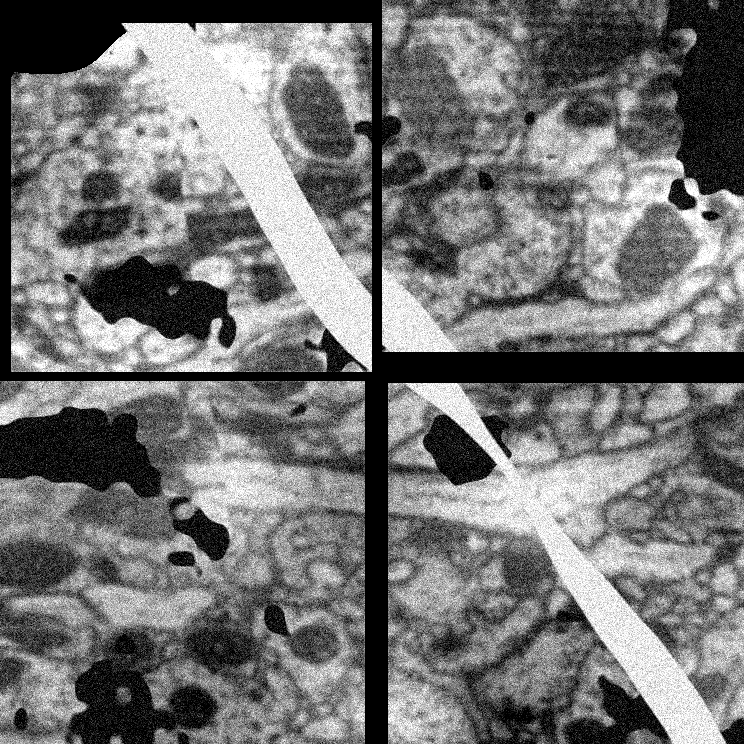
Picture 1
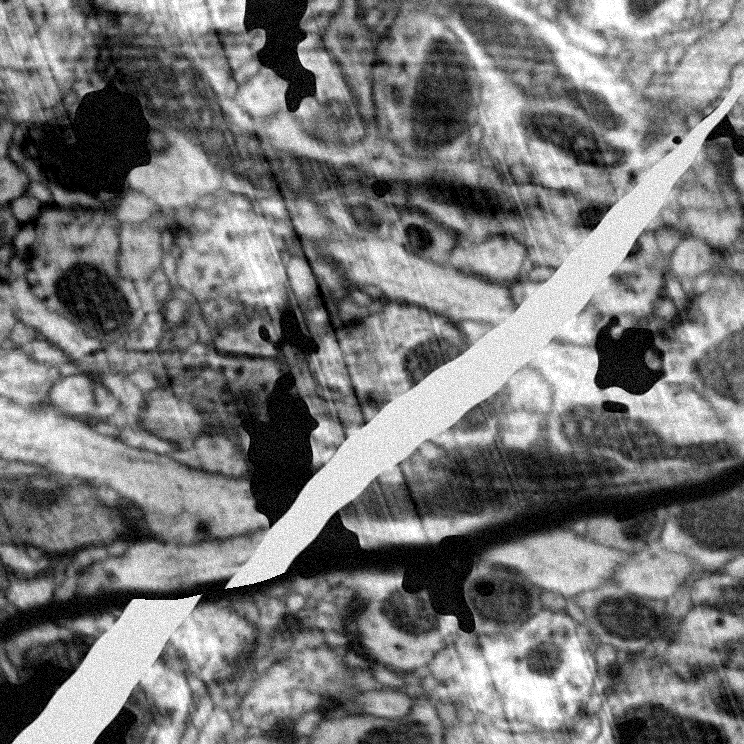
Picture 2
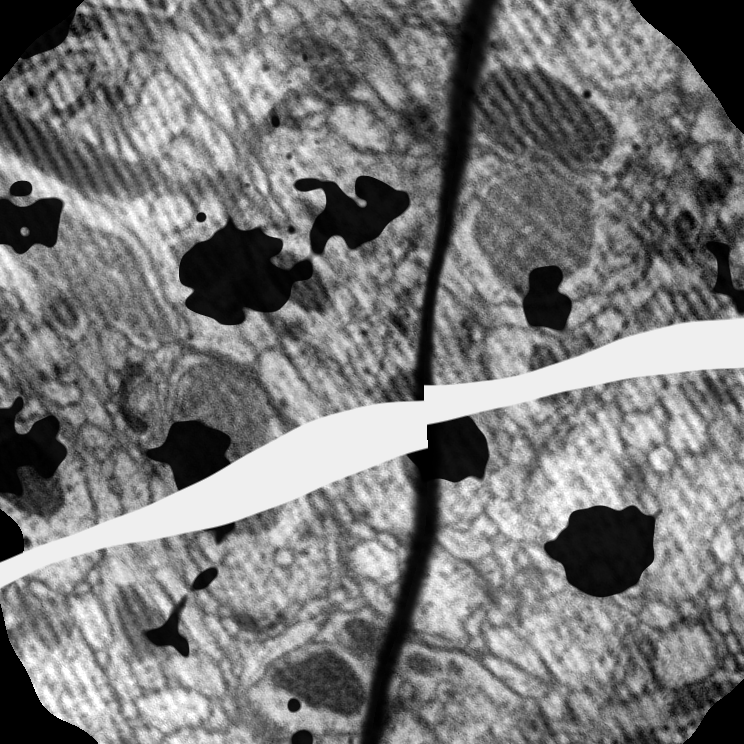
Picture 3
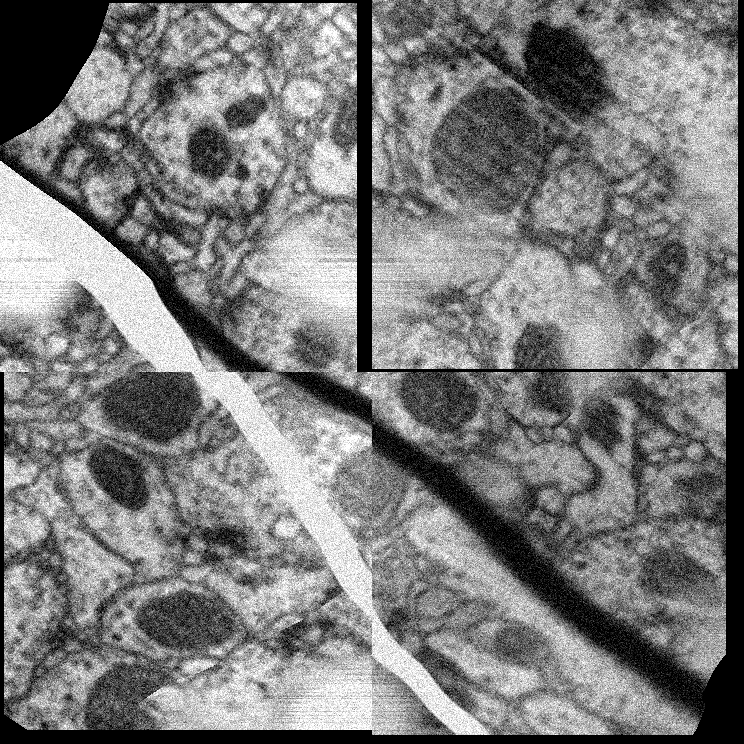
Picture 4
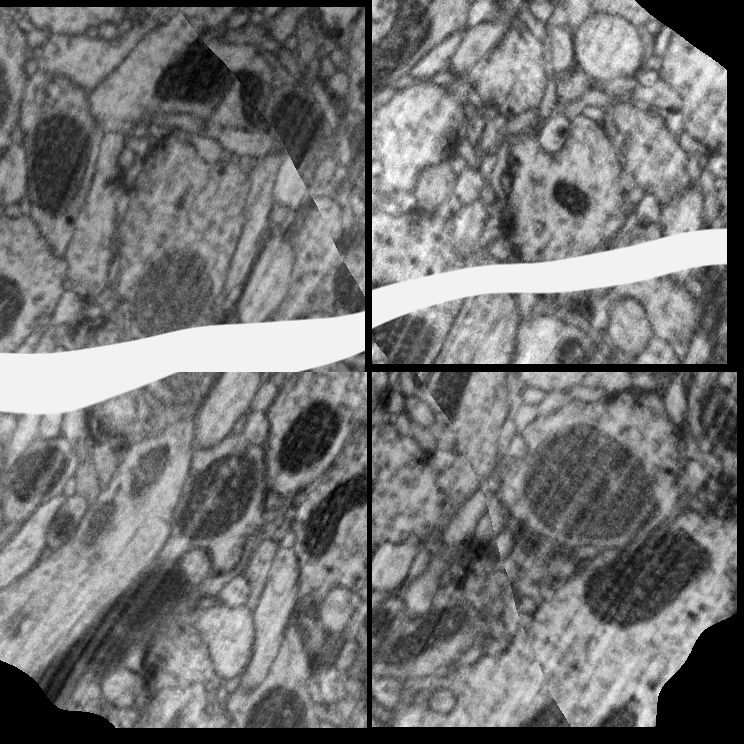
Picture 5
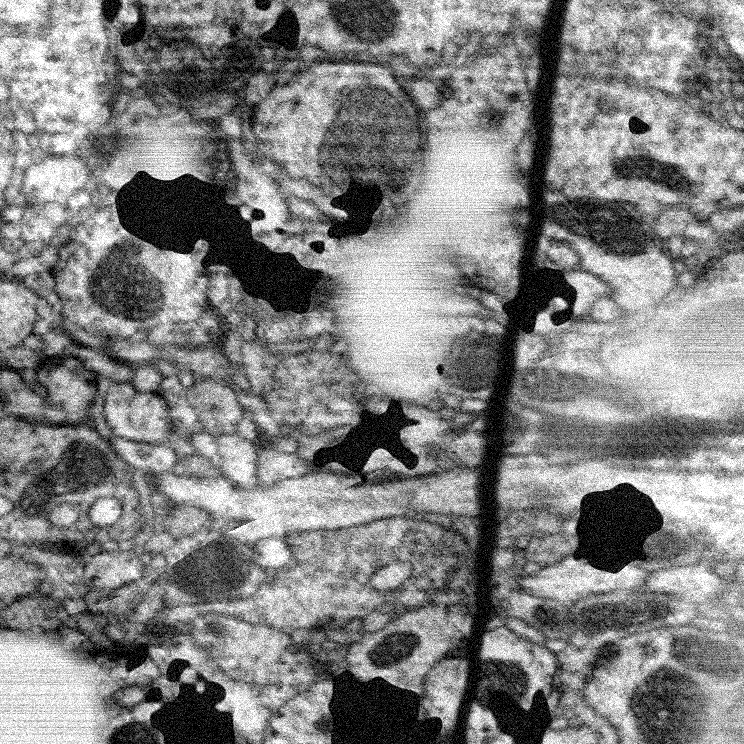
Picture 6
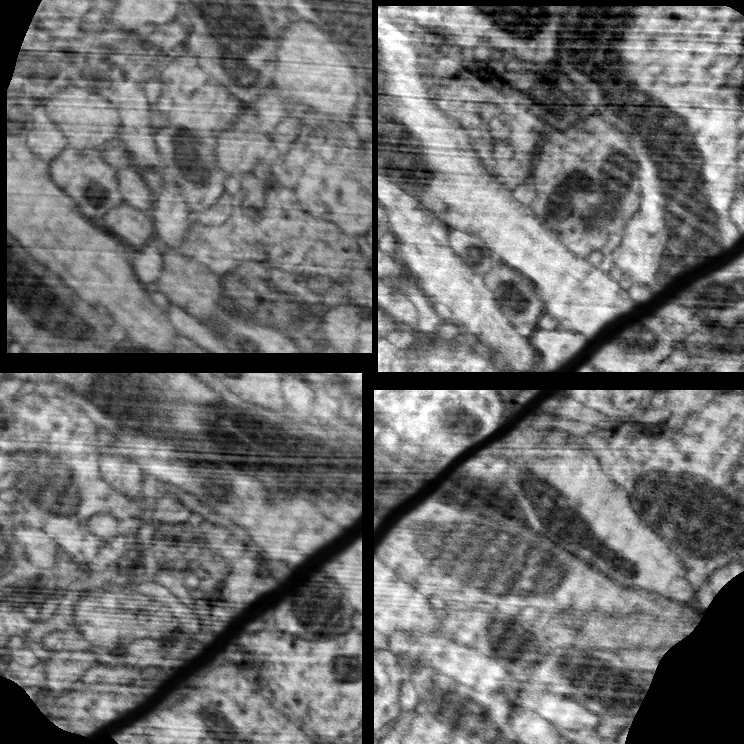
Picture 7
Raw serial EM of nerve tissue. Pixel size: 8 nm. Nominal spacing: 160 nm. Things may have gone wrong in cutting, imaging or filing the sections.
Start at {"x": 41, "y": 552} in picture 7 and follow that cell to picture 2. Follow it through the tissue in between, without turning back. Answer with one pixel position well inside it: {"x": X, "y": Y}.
{"x": 171, "y": 699}

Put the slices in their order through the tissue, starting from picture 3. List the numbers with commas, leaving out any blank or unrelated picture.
3, 5, 4, 6, 1, 2, 7

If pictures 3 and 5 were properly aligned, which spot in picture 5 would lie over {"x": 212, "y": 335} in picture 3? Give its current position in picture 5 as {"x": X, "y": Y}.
{"x": 200, "y": 427}

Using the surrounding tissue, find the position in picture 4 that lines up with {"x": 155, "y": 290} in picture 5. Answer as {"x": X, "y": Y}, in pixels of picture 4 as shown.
{"x": 360, "y": 506}

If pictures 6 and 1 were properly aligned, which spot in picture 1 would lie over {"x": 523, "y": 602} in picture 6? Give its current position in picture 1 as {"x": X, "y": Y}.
{"x": 164, "y": 634}

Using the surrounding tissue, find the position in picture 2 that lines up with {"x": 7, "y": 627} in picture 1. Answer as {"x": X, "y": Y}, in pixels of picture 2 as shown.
{"x": 733, "y": 598}

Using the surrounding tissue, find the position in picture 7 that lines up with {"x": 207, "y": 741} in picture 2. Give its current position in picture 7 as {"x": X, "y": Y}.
{"x": 31, "y": 625}

